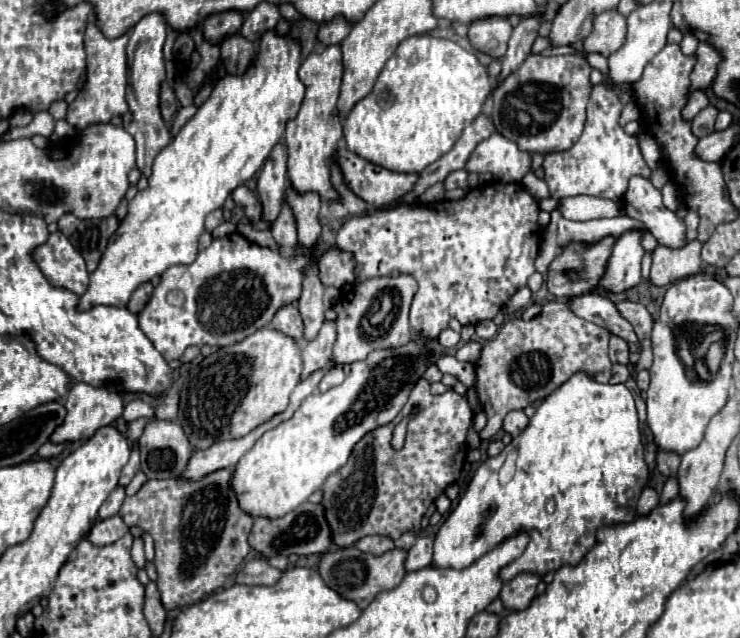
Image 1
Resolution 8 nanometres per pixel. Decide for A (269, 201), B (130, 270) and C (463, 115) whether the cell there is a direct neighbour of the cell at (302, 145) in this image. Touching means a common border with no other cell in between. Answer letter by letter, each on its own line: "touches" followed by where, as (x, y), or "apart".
A: touches (286, 162)
B: touches (300, 102)
C: touches (341, 130)

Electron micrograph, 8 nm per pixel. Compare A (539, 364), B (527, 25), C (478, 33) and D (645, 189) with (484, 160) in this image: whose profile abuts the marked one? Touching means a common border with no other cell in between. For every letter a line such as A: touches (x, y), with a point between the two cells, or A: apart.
A: apart
B: apart
C: apart
D: apart

